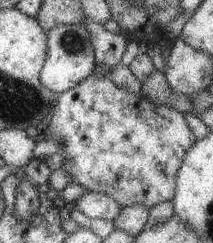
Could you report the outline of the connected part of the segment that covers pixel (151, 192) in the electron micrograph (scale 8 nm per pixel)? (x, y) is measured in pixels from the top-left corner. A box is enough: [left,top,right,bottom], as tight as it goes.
[42,18,197,210]

